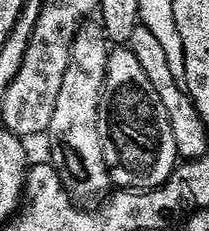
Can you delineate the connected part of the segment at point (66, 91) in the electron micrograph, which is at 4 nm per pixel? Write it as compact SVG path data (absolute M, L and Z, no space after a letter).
M103 26L93 29L83 27L76 35L71 49L70 61L63 77L63 83L58 86L55 111L51 125L45 134L49 141L49 157L47 157L52 170L58 172L67 194L73 199L79 197L104 198L112 188L111 175L108 173L104 149L100 143L99 112L102 108L101 95L105 93L106 69L112 49L115 47L112 36Z

